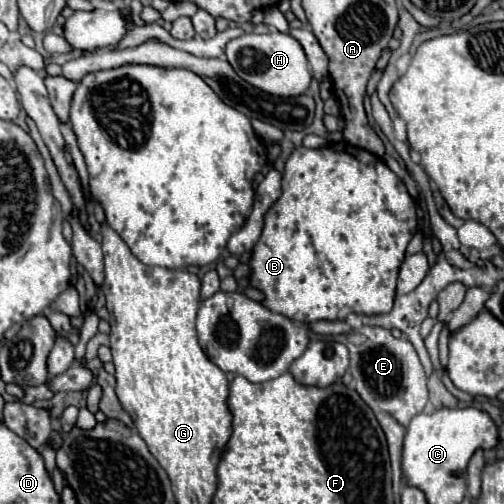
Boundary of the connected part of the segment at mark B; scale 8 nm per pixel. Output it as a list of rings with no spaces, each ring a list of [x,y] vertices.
[[[349,144],[323,146],[323,148],[299,146],[293,150],[293,154],[285,162],[285,170],[282,173],[281,198],[267,210],[261,238],[257,240],[257,246],[251,252],[249,284],[265,294],[261,304],[267,310],[285,314],[287,318],[293,318],[293,322],[297,322],[297,324],[309,324],[309,322],[317,322],[317,320],[345,320],[349,314],[363,314],[363,316],[365,314],[385,314],[385,310],[393,308],[397,270],[401,268],[401,262],[405,258],[405,248],[407,248],[409,240],[413,238],[415,228],[417,228],[417,216],[415,216],[413,198],[409,196],[405,184],[383,164],[383,160],[369,154],[367,150],[361,150],[361,148],[349,146]]]

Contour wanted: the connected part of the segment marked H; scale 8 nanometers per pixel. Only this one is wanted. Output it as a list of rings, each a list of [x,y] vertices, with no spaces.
[[[267,32],[267,34],[243,34],[235,40],[231,40],[225,48],[227,60],[233,66],[233,70],[251,86],[273,94],[281,98],[301,96],[307,92],[311,84],[311,72],[309,62],[305,56],[303,46],[291,36],[283,32]]]

